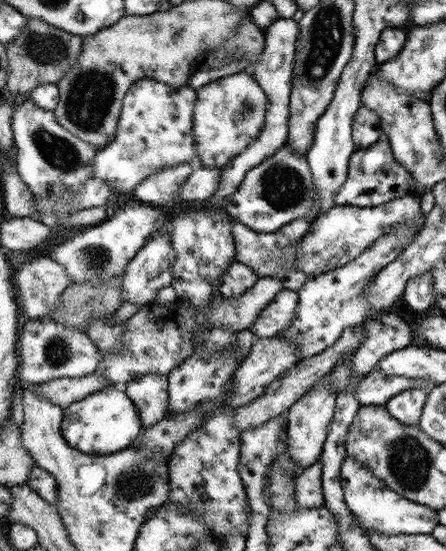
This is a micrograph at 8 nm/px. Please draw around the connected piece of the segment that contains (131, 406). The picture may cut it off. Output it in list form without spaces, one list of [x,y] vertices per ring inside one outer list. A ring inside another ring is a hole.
[[[105,387],[103,390],[90,394],[83,401],[67,406],[64,412],[65,417],[61,427],[66,442],[85,454],[108,455],[117,453],[133,445],[144,432],[142,416],[139,416],[134,400],[129,398],[122,387]]]

